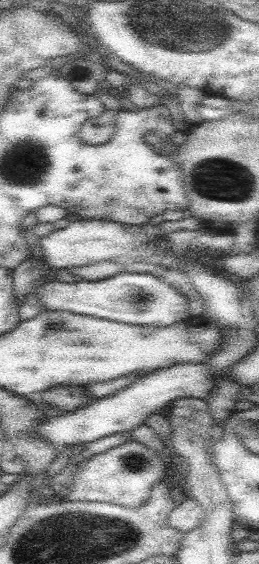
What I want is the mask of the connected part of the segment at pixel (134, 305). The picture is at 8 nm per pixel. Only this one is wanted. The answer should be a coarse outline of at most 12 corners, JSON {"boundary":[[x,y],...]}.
{"boundary":[[150,273],[36,286],[43,310],[166,327],[186,296]]}

